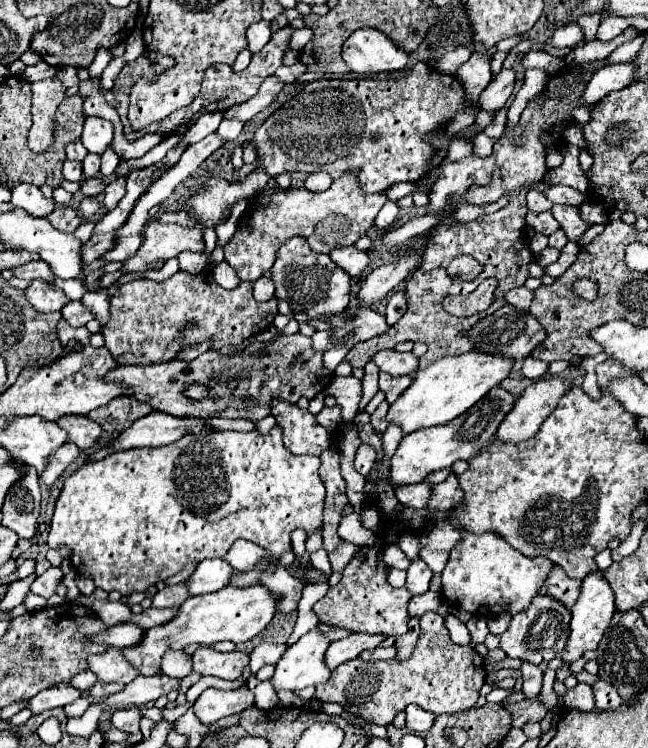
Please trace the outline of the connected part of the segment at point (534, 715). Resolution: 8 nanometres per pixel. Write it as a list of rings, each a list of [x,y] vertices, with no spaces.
[[[535,698],[533,700],[521,700],[517,704],[505,704],[503,706],[513,714],[512,727],[522,728],[527,722],[541,722],[547,714],[547,708],[541,706]]]

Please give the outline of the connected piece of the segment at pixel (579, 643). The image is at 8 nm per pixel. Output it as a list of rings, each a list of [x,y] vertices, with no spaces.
[[[597,570],[583,580],[581,596],[571,612],[573,612],[571,634],[569,634],[565,654],[561,654],[561,658],[565,662],[575,662],[577,658],[583,656],[585,650],[597,650],[597,646],[599,646],[599,642],[601,642],[601,638],[603,638],[603,634],[605,634],[613,614],[615,614],[615,596],[613,596],[613,590],[609,588],[609,582],[603,576],[603,570]]]

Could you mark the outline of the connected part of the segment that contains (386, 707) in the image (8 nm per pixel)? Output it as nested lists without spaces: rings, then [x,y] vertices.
[[[425,612],[421,618],[421,634],[417,640],[417,646],[411,654],[409,660],[401,662],[401,660],[377,660],[377,662],[365,662],[361,658],[343,662],[341,666],[337,666],[331,672],[331,678],[325,684],[317,686],[315,698],[321,702],[337,702],[345,708],[345,712],[351,714],[359,714],[361,718],[365,718],[367,722],[373,724],[389,724],[393,722],[395,714],[399,710],[403,710],[407,704],[417,704],[427,712],[433,714],[443,714],[443,712],[459,712],[459,710],[467,710],[471,706],[475,706],[477,698],[479,698],[479,690],[485,684],[485,664],[483,658],[475,652],[475,648],[471,646],[459,646],[449,638],[449,630],[445,628],[445,620],[435,614],[435,612]]]

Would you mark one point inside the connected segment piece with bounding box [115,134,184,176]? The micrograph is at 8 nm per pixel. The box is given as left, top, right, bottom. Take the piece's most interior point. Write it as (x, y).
(156, 154)

